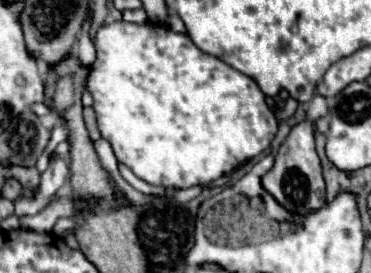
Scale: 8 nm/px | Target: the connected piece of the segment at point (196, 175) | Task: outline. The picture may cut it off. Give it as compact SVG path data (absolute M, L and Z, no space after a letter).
M121 20L99 28L95 48L97 60L91 66L87 90L93 94L99 132L111 144L117 160L147 184L161 188L205 186L271 146L277 134L277 120L257 82L199 50L189 36L177 34L167 26Z

